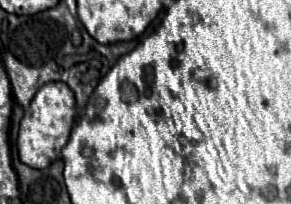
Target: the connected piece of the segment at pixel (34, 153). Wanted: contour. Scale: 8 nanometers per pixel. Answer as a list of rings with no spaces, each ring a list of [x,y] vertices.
[[[60,81],[42,85],[20,121],[18,131],[20,161],[26,163],[28,167],[48,167],[52,161],[56,161],[60,157],[62,147],[68,143],[74,117],[76,117],[76,101],[70,87],[66,87],[66,83]]]

